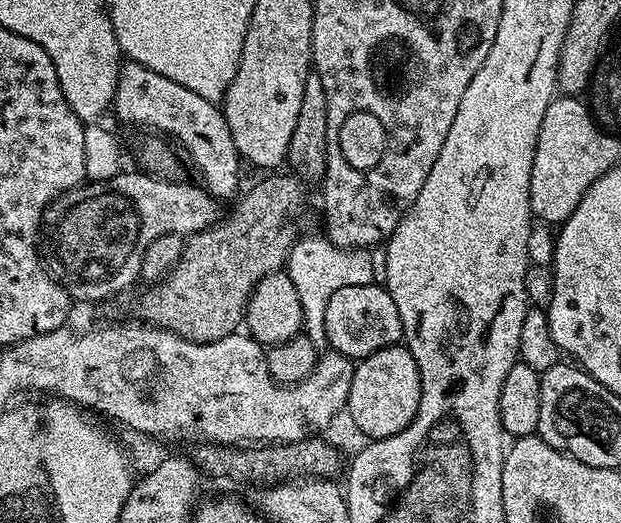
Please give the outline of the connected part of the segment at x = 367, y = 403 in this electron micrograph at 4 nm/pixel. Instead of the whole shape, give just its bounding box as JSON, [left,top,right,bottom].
[345,343,420,440]

